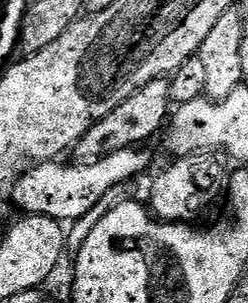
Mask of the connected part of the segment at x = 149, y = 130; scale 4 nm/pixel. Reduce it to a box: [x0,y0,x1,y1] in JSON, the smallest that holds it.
[71,78,171,165]

